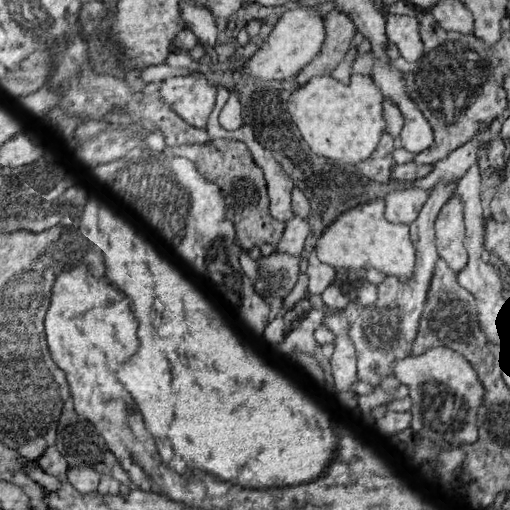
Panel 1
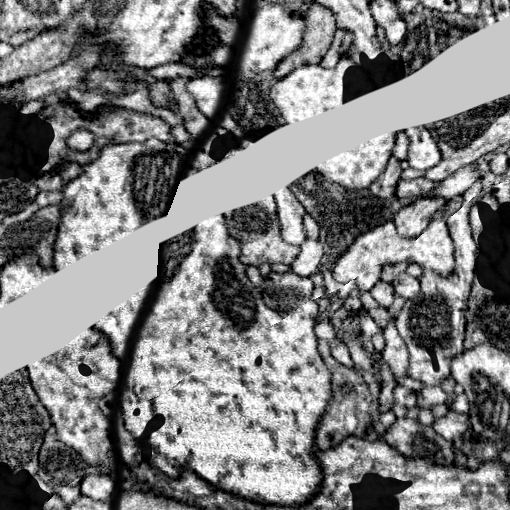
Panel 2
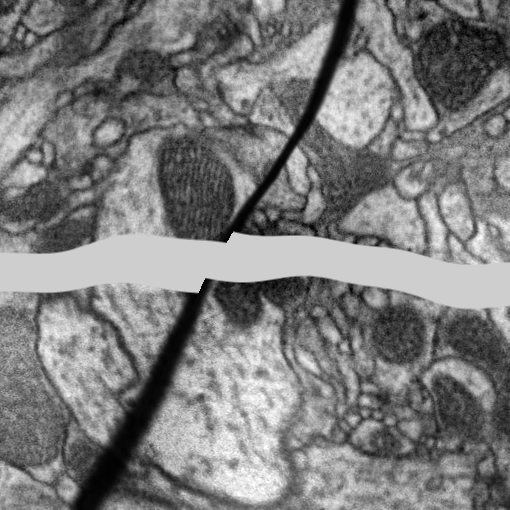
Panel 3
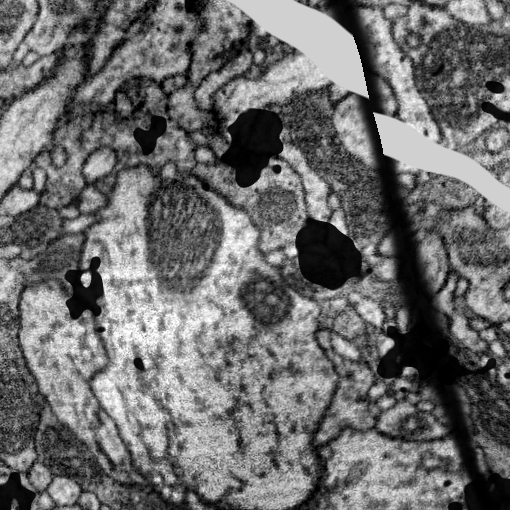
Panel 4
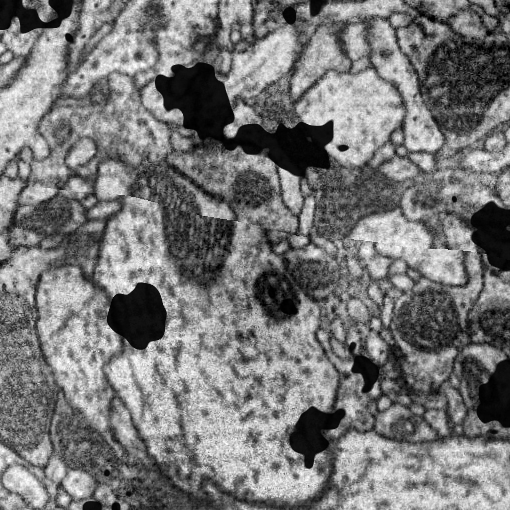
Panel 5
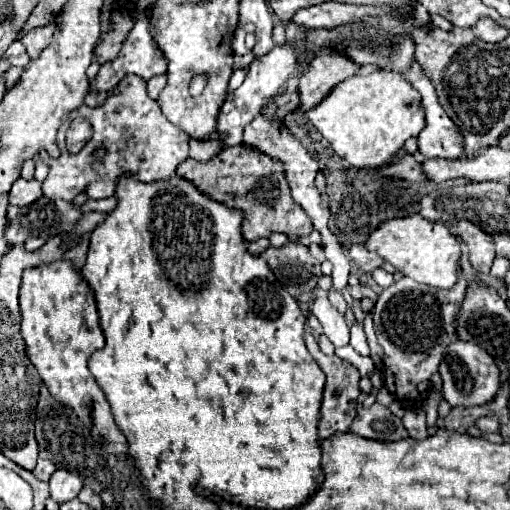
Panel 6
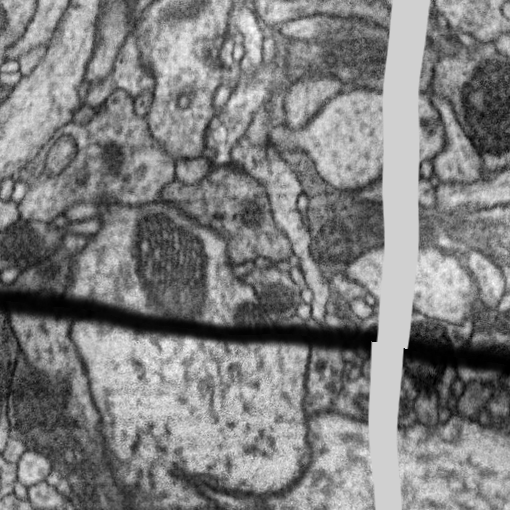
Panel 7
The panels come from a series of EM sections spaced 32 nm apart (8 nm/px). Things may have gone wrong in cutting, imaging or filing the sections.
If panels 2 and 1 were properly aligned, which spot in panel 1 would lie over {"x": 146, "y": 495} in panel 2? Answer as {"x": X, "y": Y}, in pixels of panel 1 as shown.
{"x": 164, "y": 501}

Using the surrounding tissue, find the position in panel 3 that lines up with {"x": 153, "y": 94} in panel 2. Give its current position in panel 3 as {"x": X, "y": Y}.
{"x": 180, "y": 80}

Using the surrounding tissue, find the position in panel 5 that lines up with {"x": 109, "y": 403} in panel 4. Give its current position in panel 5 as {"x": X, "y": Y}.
{"x": 125, "y": 392}

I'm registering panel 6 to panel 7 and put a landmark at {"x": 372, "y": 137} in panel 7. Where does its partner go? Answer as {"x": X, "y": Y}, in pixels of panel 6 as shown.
{"x": 389, "y": 118}

